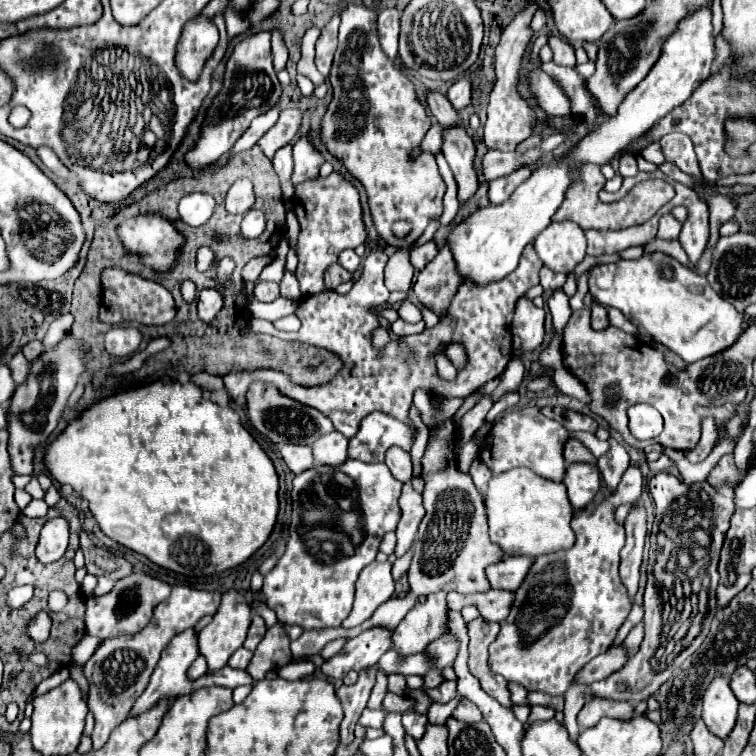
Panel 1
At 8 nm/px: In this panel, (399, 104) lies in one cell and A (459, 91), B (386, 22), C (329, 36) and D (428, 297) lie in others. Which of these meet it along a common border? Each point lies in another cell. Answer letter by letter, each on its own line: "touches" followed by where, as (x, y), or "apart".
A: apart
B: touches (379, 40)
C: touches (334, 55)
D: touches (413, 280)

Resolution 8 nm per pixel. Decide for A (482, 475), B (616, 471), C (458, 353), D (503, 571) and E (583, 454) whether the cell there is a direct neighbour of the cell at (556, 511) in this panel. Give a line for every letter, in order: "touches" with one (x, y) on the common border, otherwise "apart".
A: touches (487, 484)
B: apart
C: apart
D: touches (520, 555)
E: apart

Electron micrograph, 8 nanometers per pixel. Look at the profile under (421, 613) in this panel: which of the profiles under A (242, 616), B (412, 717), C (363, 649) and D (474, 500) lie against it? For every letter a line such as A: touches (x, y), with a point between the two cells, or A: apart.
A: apart
B: apart
C: touches (391, 640)
D: touches (437, 592)

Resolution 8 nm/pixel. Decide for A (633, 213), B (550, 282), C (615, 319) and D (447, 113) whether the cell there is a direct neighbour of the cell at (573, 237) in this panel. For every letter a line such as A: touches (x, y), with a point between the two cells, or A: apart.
A: touches (571, 221)
B: touches (554, 271)
C: apart
D: apart

